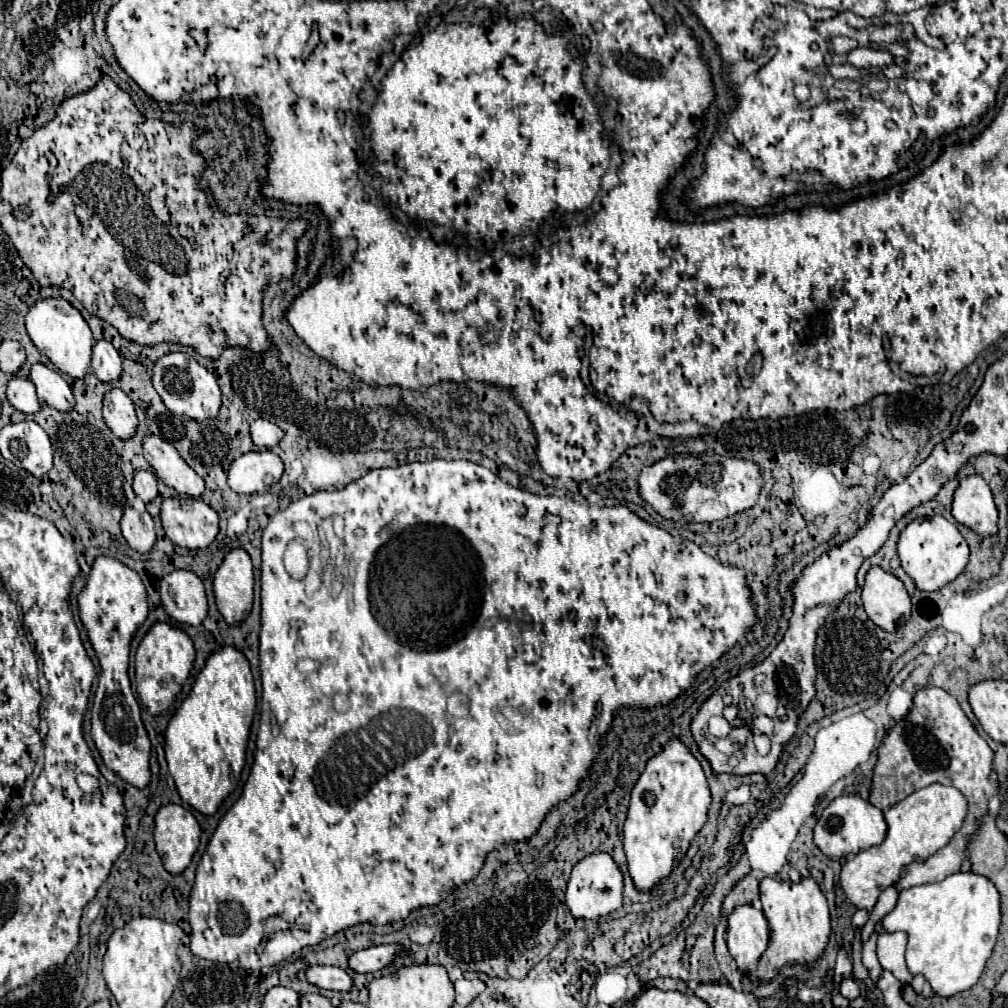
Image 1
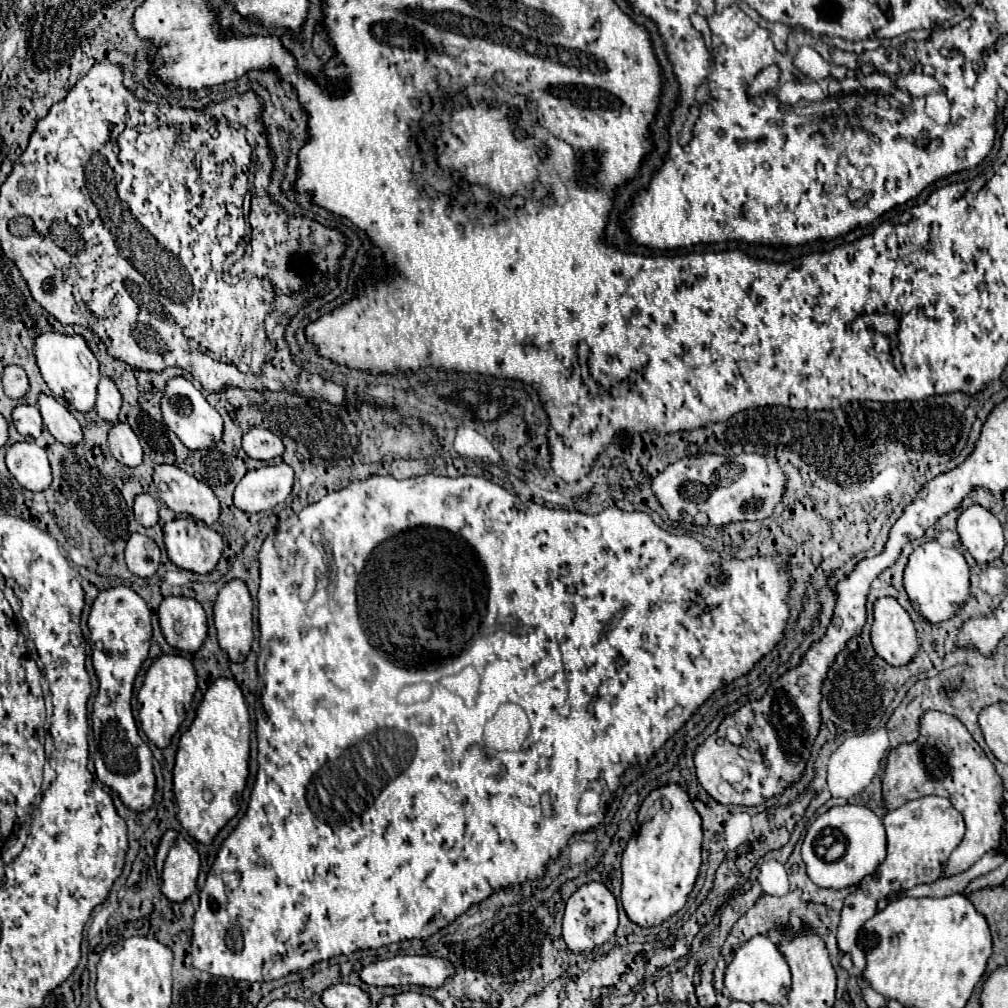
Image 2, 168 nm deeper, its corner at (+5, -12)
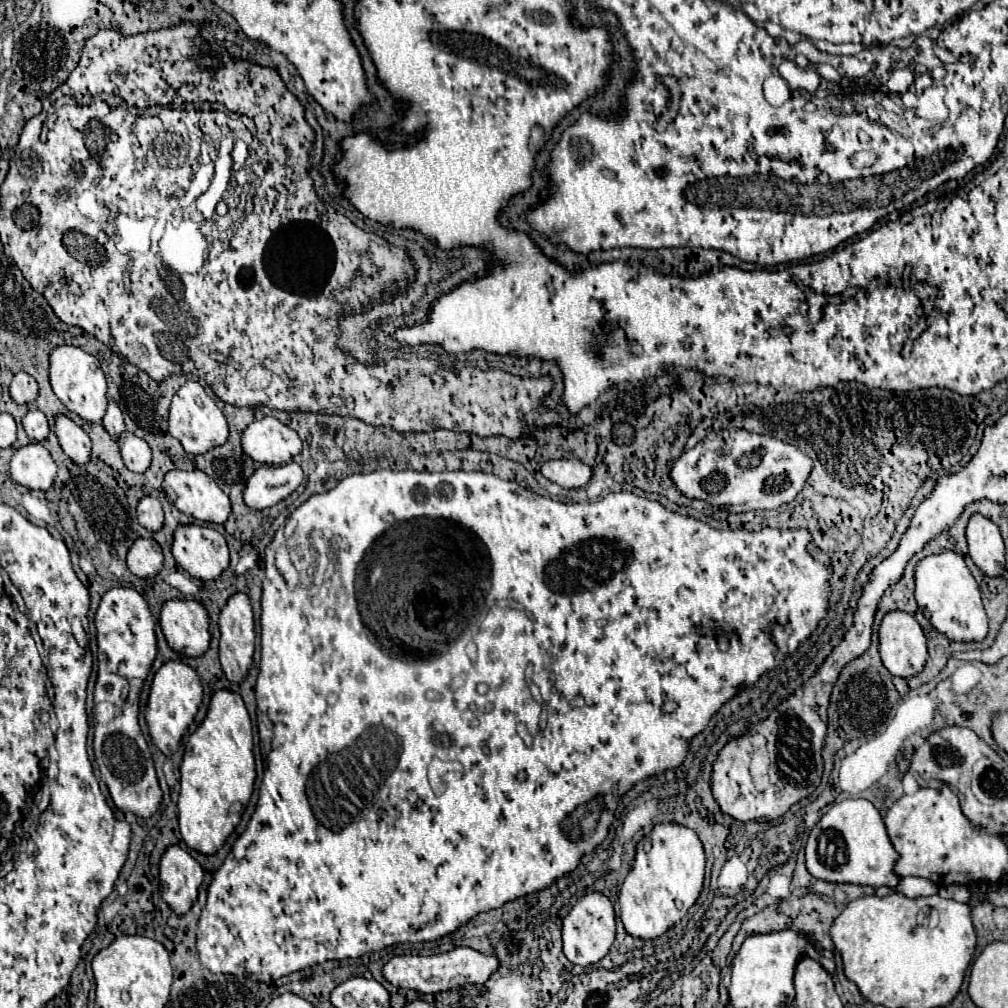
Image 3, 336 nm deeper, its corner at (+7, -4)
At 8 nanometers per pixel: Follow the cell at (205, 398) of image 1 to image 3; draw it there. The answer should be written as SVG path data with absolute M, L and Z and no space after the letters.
M187 380L173 396L169 406L169 434L175 436L185 452L189 454L203 454L211 450L213 446L219 446L227 440L229 428L223 412L217 408L217 404L207 396L203 386L195 380Z

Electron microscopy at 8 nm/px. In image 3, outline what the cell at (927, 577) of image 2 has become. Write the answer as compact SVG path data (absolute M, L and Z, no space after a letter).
M955 550L925 556L915 568L915 600L923 616L955 642L981 640L987 636L987 616L981 604L979 586L965 560Z

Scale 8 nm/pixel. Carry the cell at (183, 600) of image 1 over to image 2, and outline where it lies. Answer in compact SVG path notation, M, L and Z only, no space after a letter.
M169 596L161 602L157 616L167 644L189 654L201 648L207 636L207 618L197 600Z

